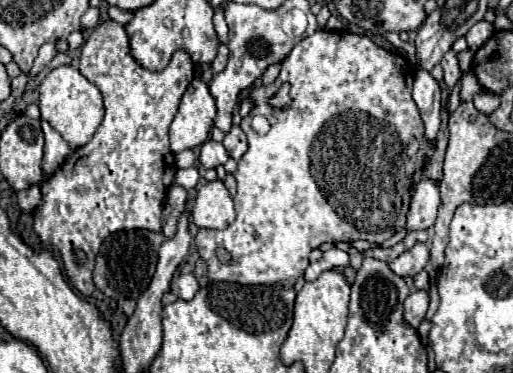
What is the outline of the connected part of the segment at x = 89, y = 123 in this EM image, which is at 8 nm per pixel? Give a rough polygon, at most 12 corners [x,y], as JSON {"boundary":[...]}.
{"boundary":[[73,66],[39,84],[41,120],[75,150],[103,120],[101,92]]}

